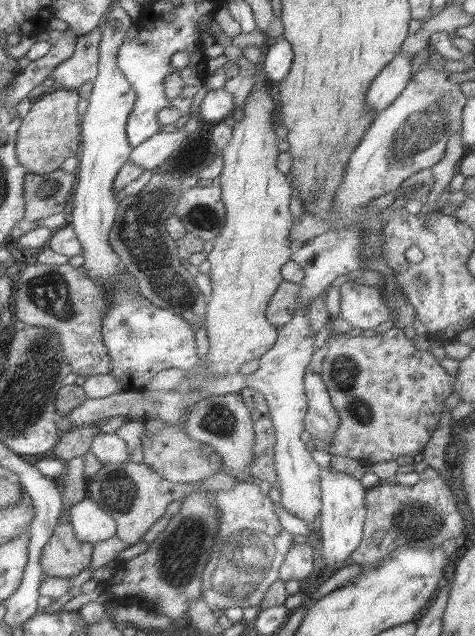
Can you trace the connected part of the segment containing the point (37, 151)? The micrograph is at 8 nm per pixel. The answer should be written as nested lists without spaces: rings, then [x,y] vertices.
[[[73,88],[44,93],[38,101],[32,101],[30,110],[22,119],[18,133],[17,154],[20,163],[29,172],[39,175],[60,170],[65,159],[80,157],[83,147],[83,127],[79,118],[81,95]]]

